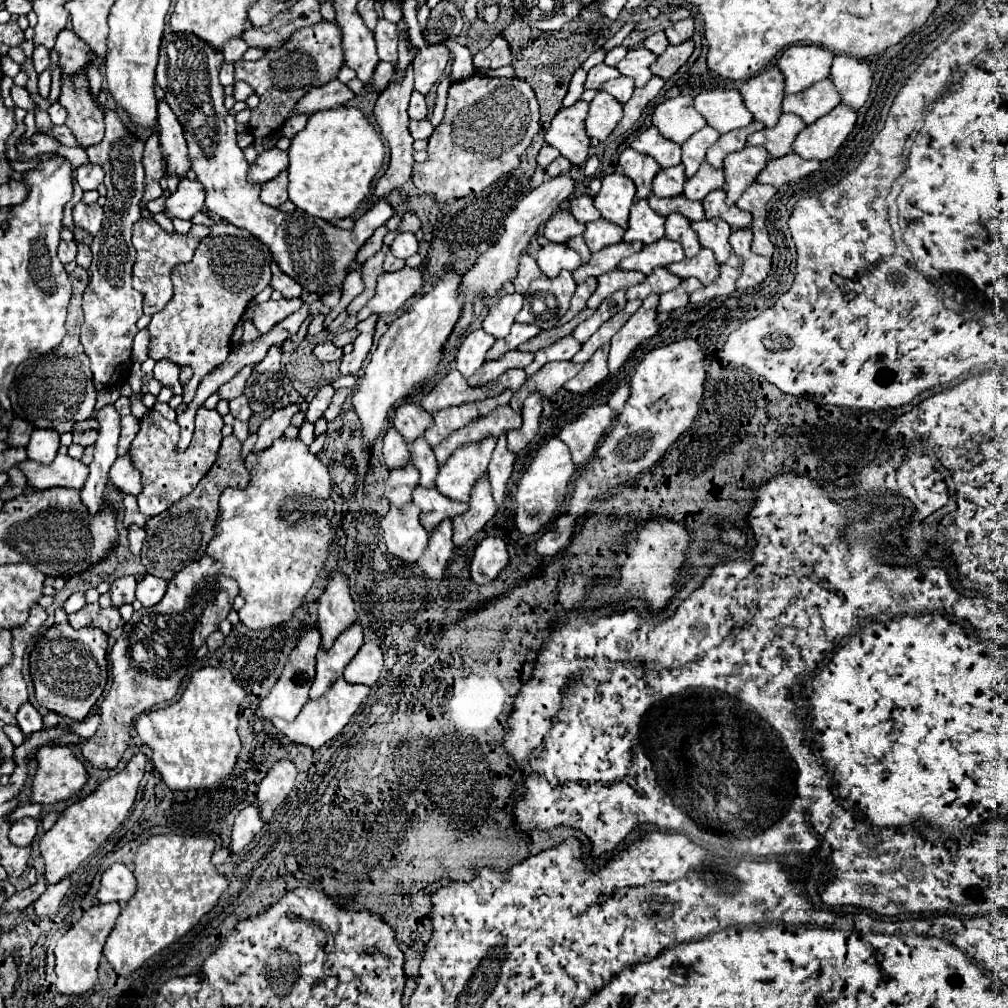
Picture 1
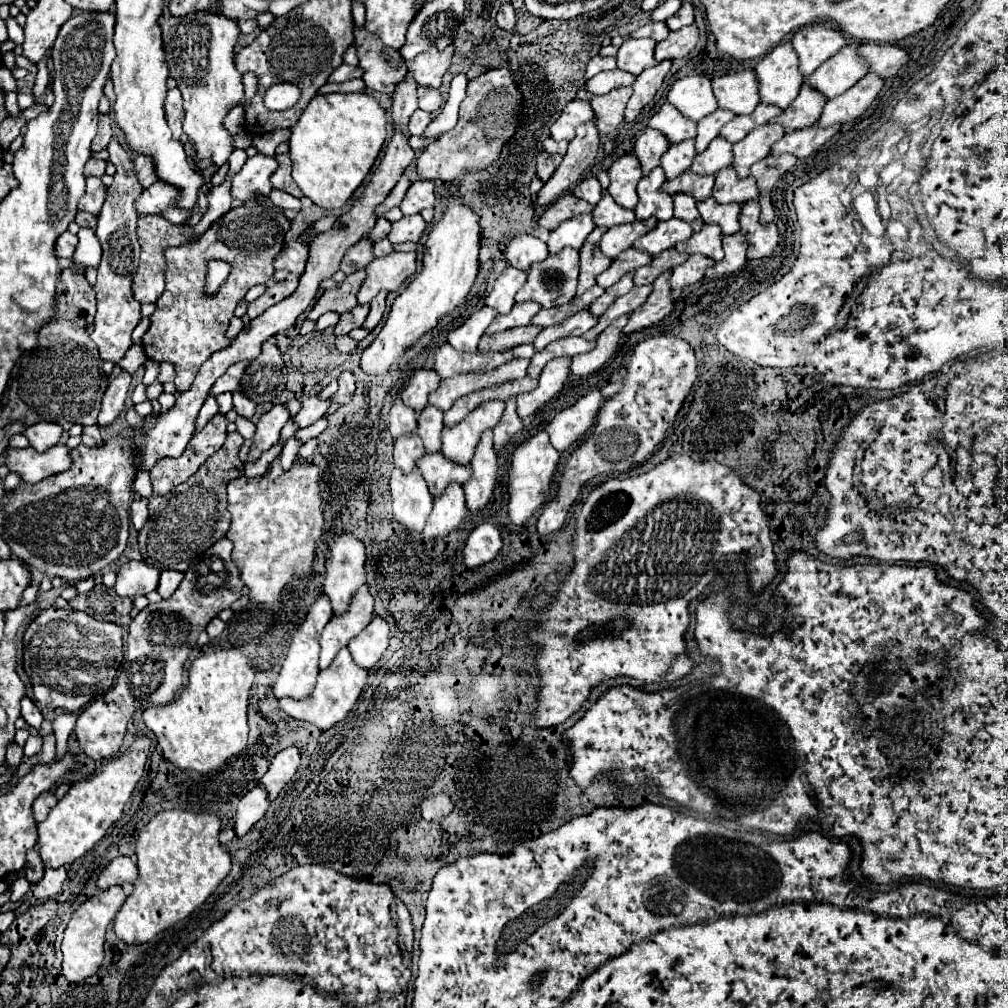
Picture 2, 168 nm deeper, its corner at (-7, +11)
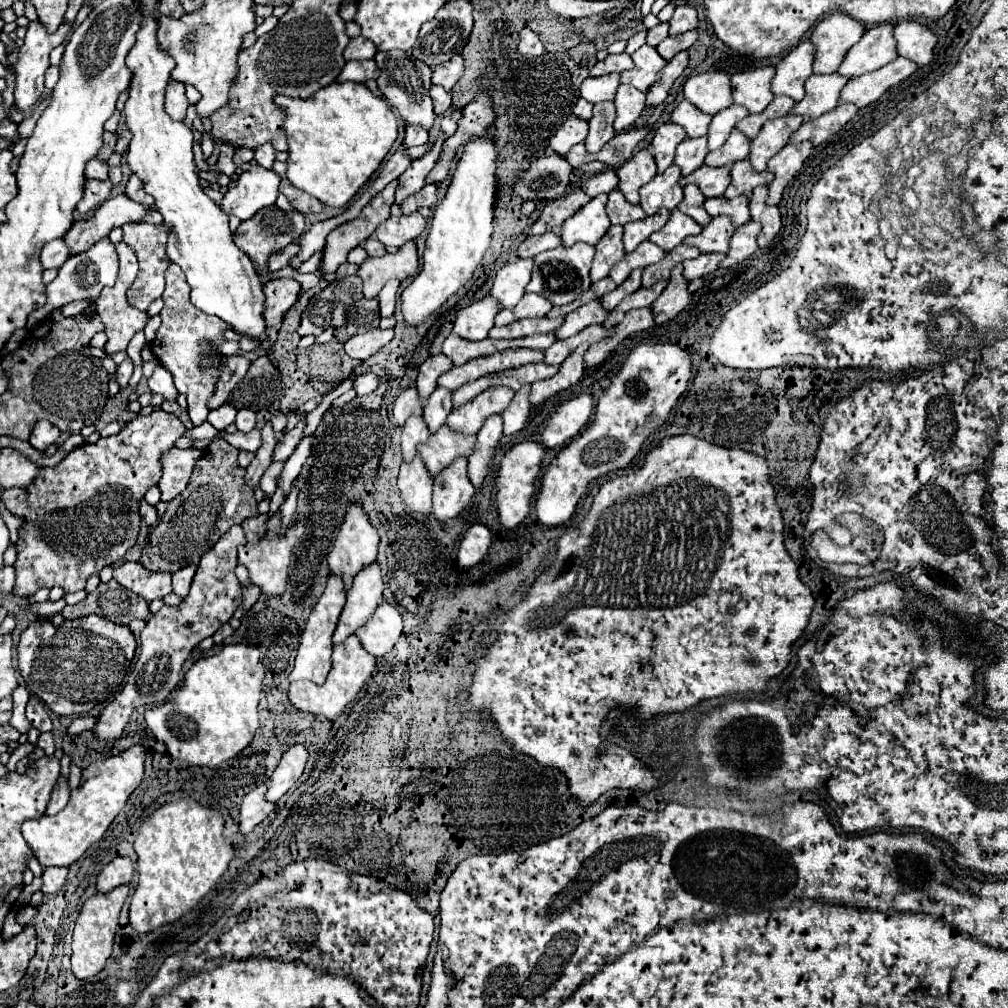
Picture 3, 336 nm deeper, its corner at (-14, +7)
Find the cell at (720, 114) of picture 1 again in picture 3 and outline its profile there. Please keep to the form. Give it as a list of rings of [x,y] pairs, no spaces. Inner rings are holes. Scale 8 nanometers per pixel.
[[[758,67],[750,71],[740,71],[732,75],[734,103],[744,105],[750,113],[760,113],[774,99],[770,91],[770,83],[774,77],[774,67]]]

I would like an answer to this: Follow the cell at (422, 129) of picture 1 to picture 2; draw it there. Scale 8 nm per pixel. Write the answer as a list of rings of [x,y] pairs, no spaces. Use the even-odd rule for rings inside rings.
[[[417,109],[417,111],[411,115],[411,119],[409,119],[409,131],[411,131],[413,135],[421,135],[431,121],[433,121],[433,119],[431,119],[429,113]]]

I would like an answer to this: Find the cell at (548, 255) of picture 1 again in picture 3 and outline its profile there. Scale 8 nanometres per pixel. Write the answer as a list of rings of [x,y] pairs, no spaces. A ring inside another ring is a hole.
[[[598,195],[588,205],[584,205],[584,209],[564,221],[560,237],[564,245],[574,245],[576,241],[596,245],[608,229],[610,221],[606,215],[606,195]]]

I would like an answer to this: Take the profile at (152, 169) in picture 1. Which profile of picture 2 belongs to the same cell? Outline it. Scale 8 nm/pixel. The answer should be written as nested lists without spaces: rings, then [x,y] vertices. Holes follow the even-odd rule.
[[[137,155],[135,157],[135,169],[137,169],[139,181],[141,181],[143,187],[149,187],[157,181],[157,177],[153,177],[153,161],[149,161],[149,157]]]

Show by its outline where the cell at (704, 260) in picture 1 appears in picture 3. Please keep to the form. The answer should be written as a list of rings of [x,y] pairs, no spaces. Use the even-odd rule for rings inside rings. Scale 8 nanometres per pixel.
[[[714,217],[700,235],[686,237],[686,245],[698,247],[702,253],[728,253],[728,241],[734,233],[734,225],[730,217]]]

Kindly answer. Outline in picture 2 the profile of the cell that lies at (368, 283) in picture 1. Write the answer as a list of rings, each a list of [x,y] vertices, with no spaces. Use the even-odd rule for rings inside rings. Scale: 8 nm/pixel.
[[[365,269],[349,275],[341,283],[339,289],[325,291],[307,317],[313,319],[313,321],[317,321],[327,311],[337,311],[337,313],[349,313],[349,311],[353,311],[357,307],[357,293],[359,293],[363,281],[365,281]]]

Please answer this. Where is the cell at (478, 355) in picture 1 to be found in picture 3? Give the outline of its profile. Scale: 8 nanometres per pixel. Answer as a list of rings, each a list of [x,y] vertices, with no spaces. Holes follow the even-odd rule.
[[[486,295],[458,311],[454,333],[458,333],[468,341],[482,341],[484,337],[488,337],[488,331],[494,327],[494,317],[498,311],[500,303],[492,295]]]

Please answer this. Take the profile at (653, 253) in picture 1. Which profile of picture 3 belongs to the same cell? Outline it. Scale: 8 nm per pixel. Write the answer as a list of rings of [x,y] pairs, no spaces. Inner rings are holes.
[[[674,209],[672,215],[670,215],[670,219],[668,219],[668,223],[660,231],[652,233],[650,241],[656,243],[656,245],[660,245],[664,251],[670,251],[676,245],[680,245],[684,241],[684,237],[700,233],[700,229],[702,227],[692,217],[688,217],[682,211]]]

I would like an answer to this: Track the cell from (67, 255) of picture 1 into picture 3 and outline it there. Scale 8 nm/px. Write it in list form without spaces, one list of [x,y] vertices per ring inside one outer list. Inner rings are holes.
[[[62,239],[50,241],[48,245],[44,245],[40,253],[40,261],[44,269],[60,269],[68,257],[70,257],[70,249]]]

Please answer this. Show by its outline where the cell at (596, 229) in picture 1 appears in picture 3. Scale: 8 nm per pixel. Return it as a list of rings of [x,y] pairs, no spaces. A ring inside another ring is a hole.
[[[614,189],[608,195],[606,211],[608,211],[608,217],[610,217],[612,225],[626,225],[630,221],[638,221],[638,219],[644,219],[646,217],[644,209],[640,205],[628,203],[626,197],[618,189]]]

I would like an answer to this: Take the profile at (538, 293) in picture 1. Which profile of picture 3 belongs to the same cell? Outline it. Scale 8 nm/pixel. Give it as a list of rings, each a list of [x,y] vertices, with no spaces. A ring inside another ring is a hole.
[[[582,241],[572,247],[560,245],[556,249],[544,251],[534,257],[534,271],[532,271],[530,283],[526,285],[526,291],[542,295],[542,297],[550,299],[554,305],[568,305],[574,299],[582,297],[584,291],[590,289],[590,263],[592,263],[592,259],[594,259],[594,247],[584,245]]]

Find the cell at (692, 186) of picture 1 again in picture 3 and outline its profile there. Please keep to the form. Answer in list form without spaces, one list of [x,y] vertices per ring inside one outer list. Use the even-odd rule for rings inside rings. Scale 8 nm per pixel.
[[[738,129],[732,131],[732,135],[728,137],[728,141],[716,149],[710,151],[706,155],[706,165],[710,167],[730,167],[740,159],[746,159],[750,153],[750,139],[744,137],[744,133],[740,133]]]

